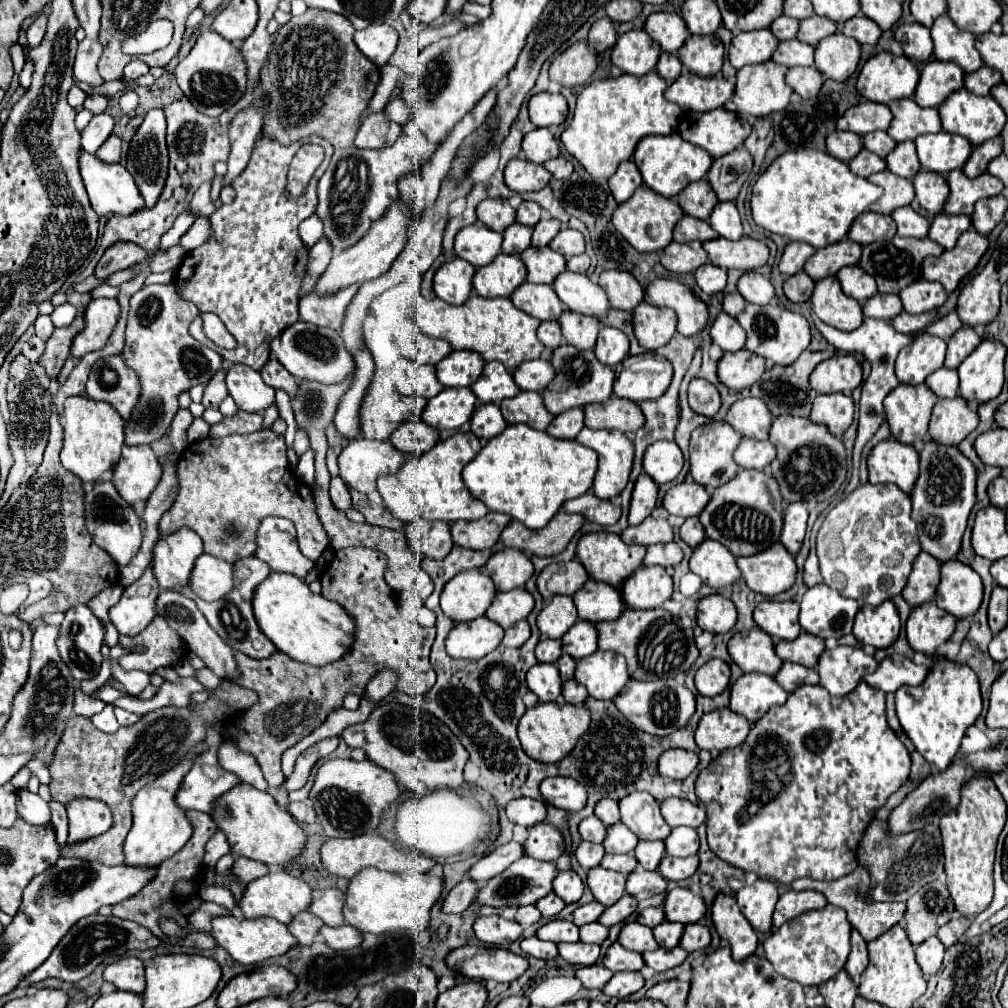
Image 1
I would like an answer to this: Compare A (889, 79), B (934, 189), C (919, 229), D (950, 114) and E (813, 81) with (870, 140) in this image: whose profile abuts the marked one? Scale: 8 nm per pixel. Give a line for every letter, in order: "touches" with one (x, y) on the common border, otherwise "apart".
A: apart
B: apart
C: apart
D: apart
E: apart

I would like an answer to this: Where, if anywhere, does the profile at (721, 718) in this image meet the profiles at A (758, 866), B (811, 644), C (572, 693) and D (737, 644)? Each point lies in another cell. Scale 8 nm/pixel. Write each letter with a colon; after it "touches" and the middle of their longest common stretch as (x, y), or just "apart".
A: touches (737, 744)
B: apart
C: apart
D: apart

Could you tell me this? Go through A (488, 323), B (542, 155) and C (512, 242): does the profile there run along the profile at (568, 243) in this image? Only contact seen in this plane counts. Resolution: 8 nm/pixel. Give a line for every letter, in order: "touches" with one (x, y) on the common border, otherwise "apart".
A: apart
B: apart
C: apart

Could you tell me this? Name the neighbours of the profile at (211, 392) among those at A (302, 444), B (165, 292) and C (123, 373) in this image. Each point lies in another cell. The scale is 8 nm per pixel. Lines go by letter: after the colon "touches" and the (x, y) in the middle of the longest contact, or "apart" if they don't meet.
A: apart
B: touches (214, 374)
C: apart

